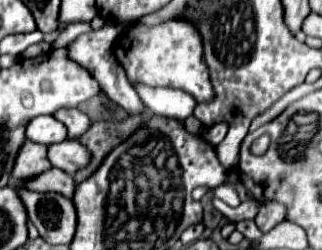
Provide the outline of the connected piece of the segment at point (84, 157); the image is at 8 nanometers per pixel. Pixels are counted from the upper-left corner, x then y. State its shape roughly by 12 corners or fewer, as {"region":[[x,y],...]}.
{"region":[[79,140],[49,146],[49,162],[75,176],[91,152]]}

